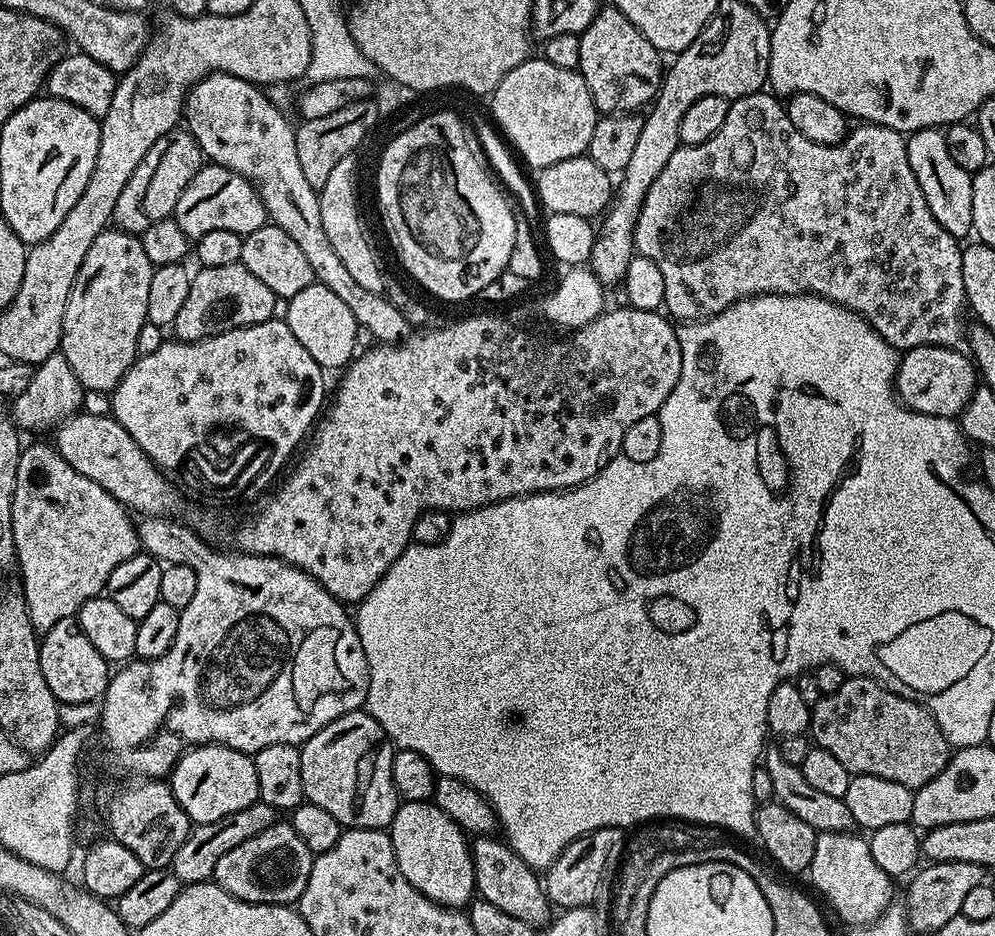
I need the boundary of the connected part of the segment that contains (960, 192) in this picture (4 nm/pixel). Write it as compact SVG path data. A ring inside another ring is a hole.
M940 128L918 130L907 137L907 142L906 158L910 158L910 170L914 170L918 186L922 186L922 195L926 198L926 206L930 206L930 214L934 214L938 226L942 226L946 234L957 238L969 235L974 222L973 173L962 170L962 166L954 162Z

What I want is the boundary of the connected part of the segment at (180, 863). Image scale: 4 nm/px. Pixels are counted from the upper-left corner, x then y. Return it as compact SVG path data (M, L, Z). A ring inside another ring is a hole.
M259 802L246 806L246 810L237 810L235 814L226 814L226 818L218 818L218 822L206 822L197 824L192 833L182 842L178 854L174 854L170 871L179 879L181 885L202 884L212 880L214 866L226 850L234 850L234 846L242 846L242 842L262 834L278 820L278 809L274 806L266 806Z

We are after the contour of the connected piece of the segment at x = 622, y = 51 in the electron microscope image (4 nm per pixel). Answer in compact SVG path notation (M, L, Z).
M611 6L601 7L594 22L586 26L580 38L579 71L586 82L600 114L636 114L647 109L660 91L662 54L653 44L646 42L642 30Z

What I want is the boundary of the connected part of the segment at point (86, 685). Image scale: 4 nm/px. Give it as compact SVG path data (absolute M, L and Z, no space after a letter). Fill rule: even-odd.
M75 619L54 622L48 632L43 633L40 640L40 661L42 662L42 678L46 678L46 686L50 686L50 694L60 704L97 703L108 688L110 679L110 662L94 650L90 638L82 630Z

